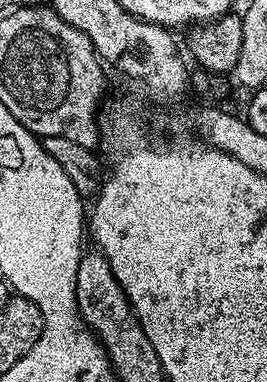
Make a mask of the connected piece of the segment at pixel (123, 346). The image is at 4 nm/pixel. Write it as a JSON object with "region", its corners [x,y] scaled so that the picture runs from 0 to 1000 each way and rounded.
{"region":[[[371,660],[318,662],[292,691],[285,725],[285,804],[333,864],[390,901],[404,927],[569,927],[577,911],[547,890],[524,840],[494,819],[494,796],[442,743],[412,691]]]}

